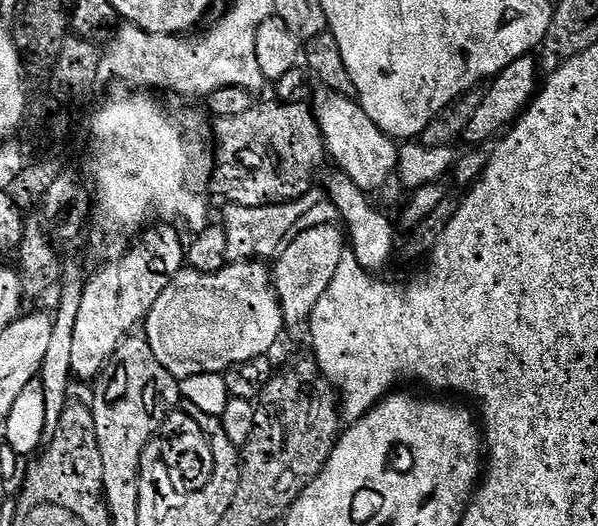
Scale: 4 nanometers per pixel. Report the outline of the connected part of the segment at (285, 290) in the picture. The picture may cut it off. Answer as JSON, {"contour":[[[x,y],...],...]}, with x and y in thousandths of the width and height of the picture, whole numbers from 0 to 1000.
{"contour":[[[562,426],[528,428],[518,435],[503,435],[468,475],[455,506],[457,538],[463,567],[470,572],[470,589],[478,620],[508,620],[527,591],[527,576],[540,568],[540,553],[554,546],[554,530],[570,515],[570,498],[580,489],[580,451]]]}

